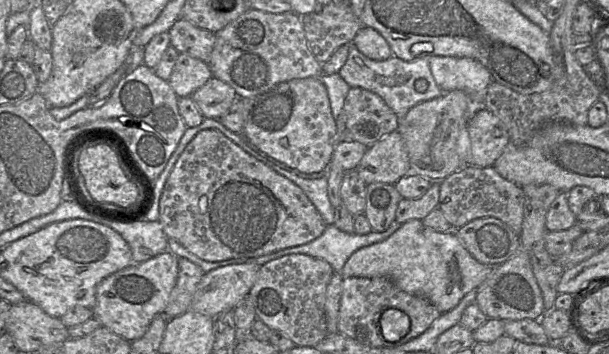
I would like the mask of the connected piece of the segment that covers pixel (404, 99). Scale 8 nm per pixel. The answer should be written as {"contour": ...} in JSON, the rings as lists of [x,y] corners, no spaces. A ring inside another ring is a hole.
{"contour":[[[353,42],[349,43],[349,55],[339,74],[350,87],[366,89],[380,96],[396,113],[398,121],[399,117],[404,117],[415,105],[437,98],[443,93],[433,78],[428,58],[405,61],[393,55],[387,60],[376,61],[363,55]],[[418,79],[427,80],[426,91],[416,90],[415,82]]]}

